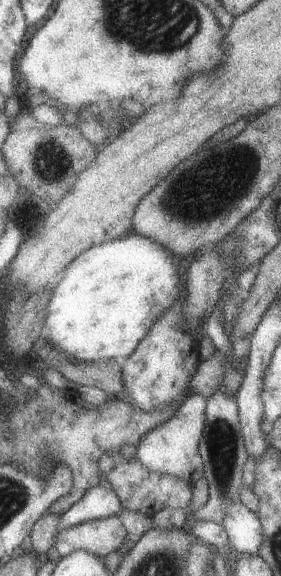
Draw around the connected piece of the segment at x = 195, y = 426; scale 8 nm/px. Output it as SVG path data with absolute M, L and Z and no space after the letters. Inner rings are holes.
M201 393L189 395L176 415L149 431L137 447L140 461L153 472L175 475L192 484L206 476L206 466L200 451L207 424L209 399Z

